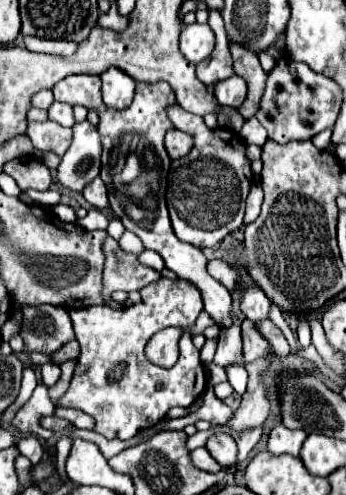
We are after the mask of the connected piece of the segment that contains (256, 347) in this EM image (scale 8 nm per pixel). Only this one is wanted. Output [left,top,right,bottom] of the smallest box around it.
[241,320,273,364]

